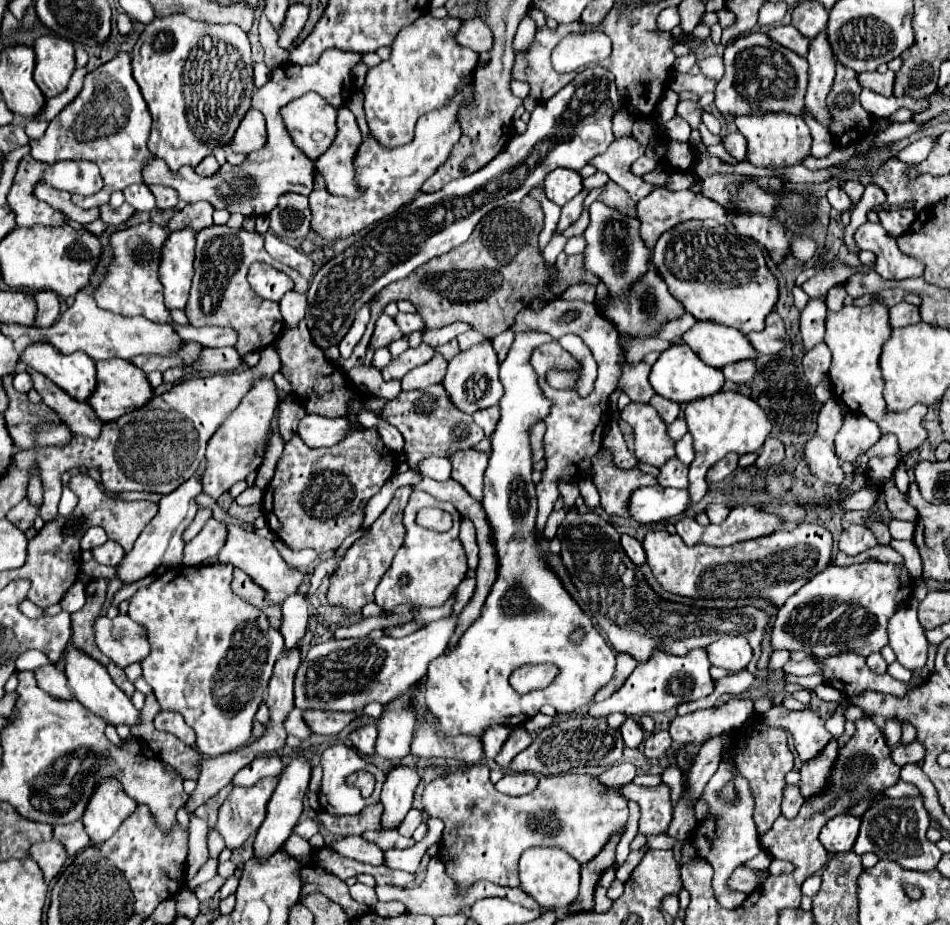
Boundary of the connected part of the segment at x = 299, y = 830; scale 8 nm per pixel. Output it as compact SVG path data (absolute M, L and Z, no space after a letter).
M303 819L297 827L295 827L295 833L305 837L305 839L311 839L315 833L319 831L319 823L313 821L313 819Z

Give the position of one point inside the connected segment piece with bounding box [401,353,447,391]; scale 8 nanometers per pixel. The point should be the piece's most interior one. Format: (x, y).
(430, 373)

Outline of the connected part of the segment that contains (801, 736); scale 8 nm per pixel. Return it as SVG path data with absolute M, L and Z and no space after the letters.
M773 705L765 715L763 715L767 725L783 727L789 729L793 739L795 739L795 749L799 753L799 759L805 763L809 757L815 757L825 749L829 743L831 735L825 729L825 721L821 719L819 713L811 709L803 711L787 711L781 705Z

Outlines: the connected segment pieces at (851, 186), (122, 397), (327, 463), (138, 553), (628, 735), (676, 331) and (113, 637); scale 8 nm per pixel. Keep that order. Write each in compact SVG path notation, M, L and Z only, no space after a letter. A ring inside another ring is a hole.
M855 179L841 181L839 185L841 185L841 189L843 189L843 191L845 191L849 197L851 197L851 201L853 201L853 203L857 203L857 201L861 199L863 189L865 189L865 187L861 187L861 185L859 185L859 181L855 181Z
M113 359L113 361L99 361L97 363L97 389L89 399L89 405L103 421L115 421L117 417L141 409L153 397L153 387L147 381L147 375L141 373L133 363Z
M357 421L357 429L349 429L347 437L343 437L341 443L337 443L335 447L327 447L327 449L311 449L311 447L307 447L301 439L295 437L295 439L291 439L289 443L285 443L283 455L281 455L281 459L277 461L277 467L275 467L275 475L273 475L271 483L267 485L267 489L265 489L265 497L263 497L263 515L265 515L265 519L267 519L269 527L271 527L271 531L273 531L273 533L275 533L289 549L299 551L299 549L307 549L307 547L309 547L309 549L315 549L317 553L331 553L331 551L335 551L335 549L343 543L343 539L345 539L347 535L355 533L355 531L363 525L363 515L365 515L365 505L367 505L367 501L369 501L375 493L379 493L379 489L385 485L385 481L389 481L389 479L393 477L395 469L397 469L395 453L393 453L391 449L385 447L385 443L383 443L383 439L381 439L377 427L363 429L363 427L359 427L359 421Z
M203 467L199 469L199 473L195 473L189 481L185 481L185 485L177 487L173 493L163 495L163 499L159 501L159 513L149 521L147 529L139 535L139 539L135 541L133 551L129 551L123 561L119 563L119 571L117 575L125 581L125 583L133 583L137 579L143 579L145 575L153 573L155 567L159 565L167 565L167 567L179 567L181 565L181 555L183 555L183 531L189 527L189 523L193 521L199 505L195 501L195 497L199 493L203 493L201 489L201 477L203 477Z
M627 719L621 725L621 733L623 733L625 745L633 747L633 749L637 749L643 743L643 739L645 739L645 731L643 731L643 727L635 719Z
M685 313L685 317L681 317L679 321L667 323L665 329L659 333L659 337L665 339L665 341L673 341L675 337L683 337L693 325L695 325L695 319L689 313Z
M117 615L115 619L99 617L95 631L97 647L119 667L139 663L151 653L145 627L135 623L129 615Z

